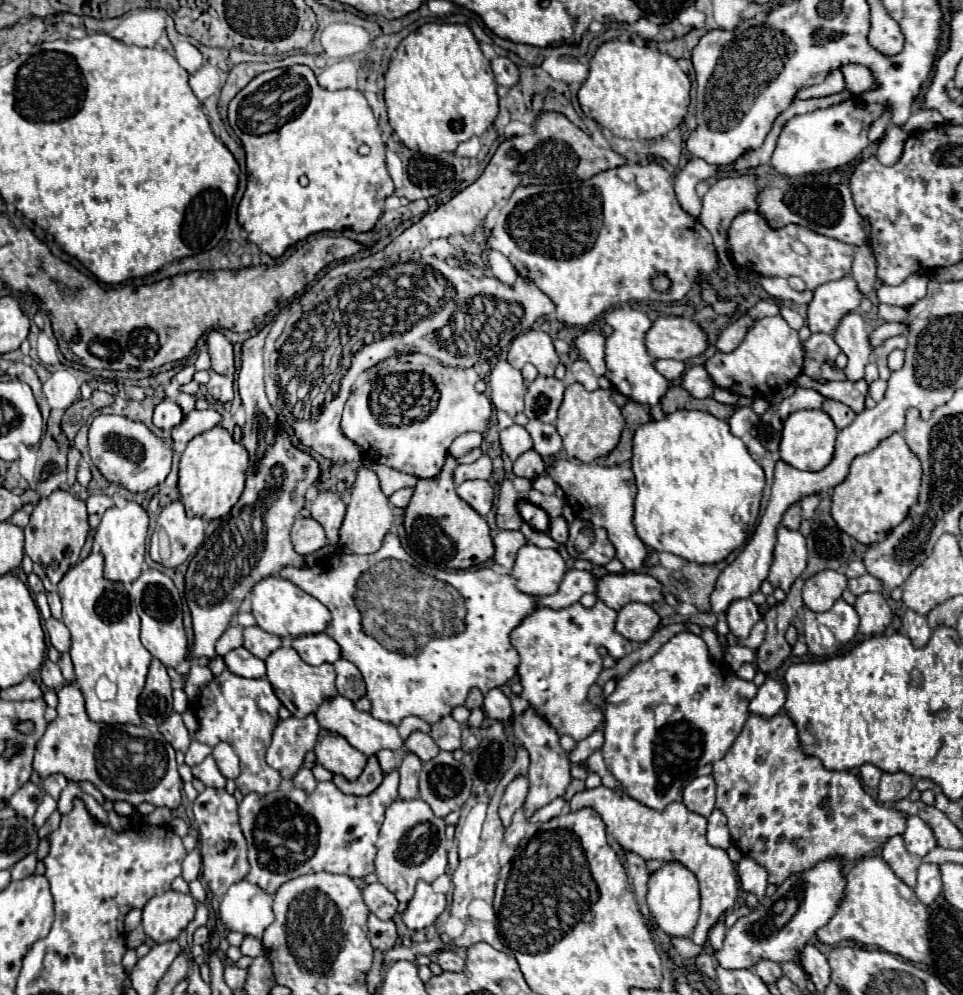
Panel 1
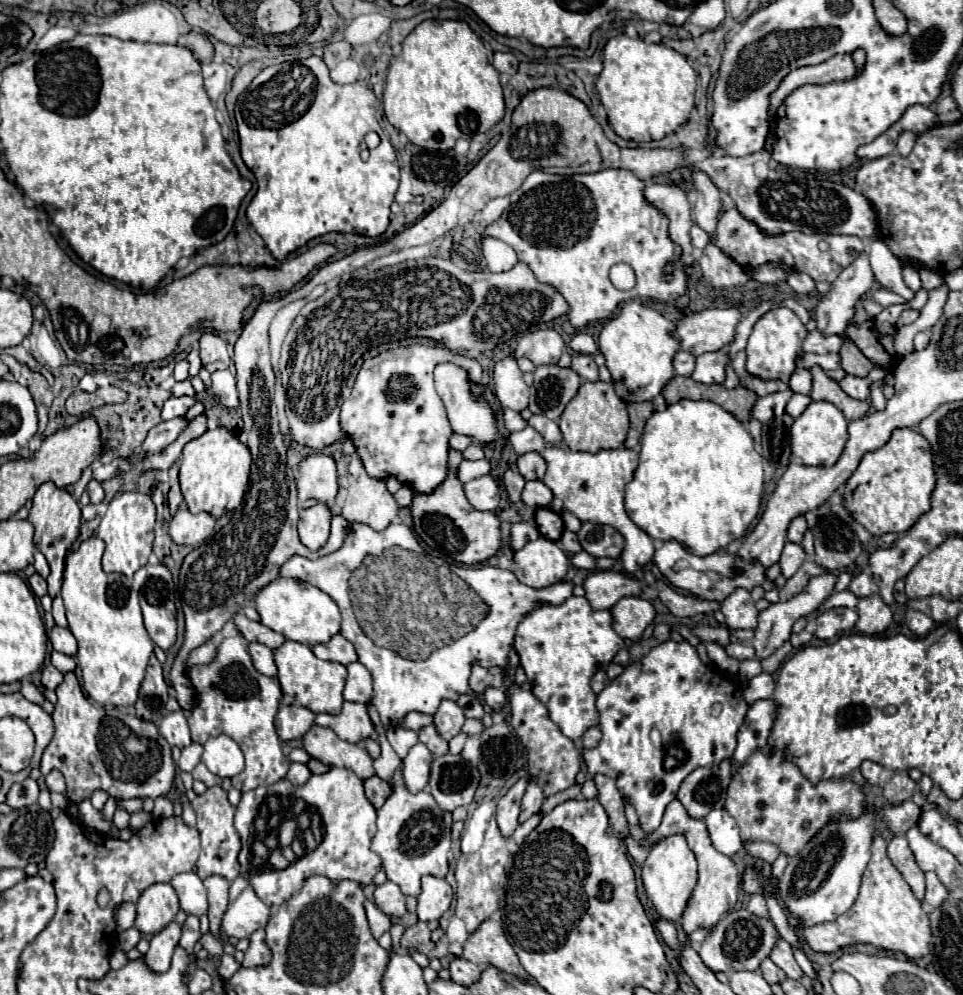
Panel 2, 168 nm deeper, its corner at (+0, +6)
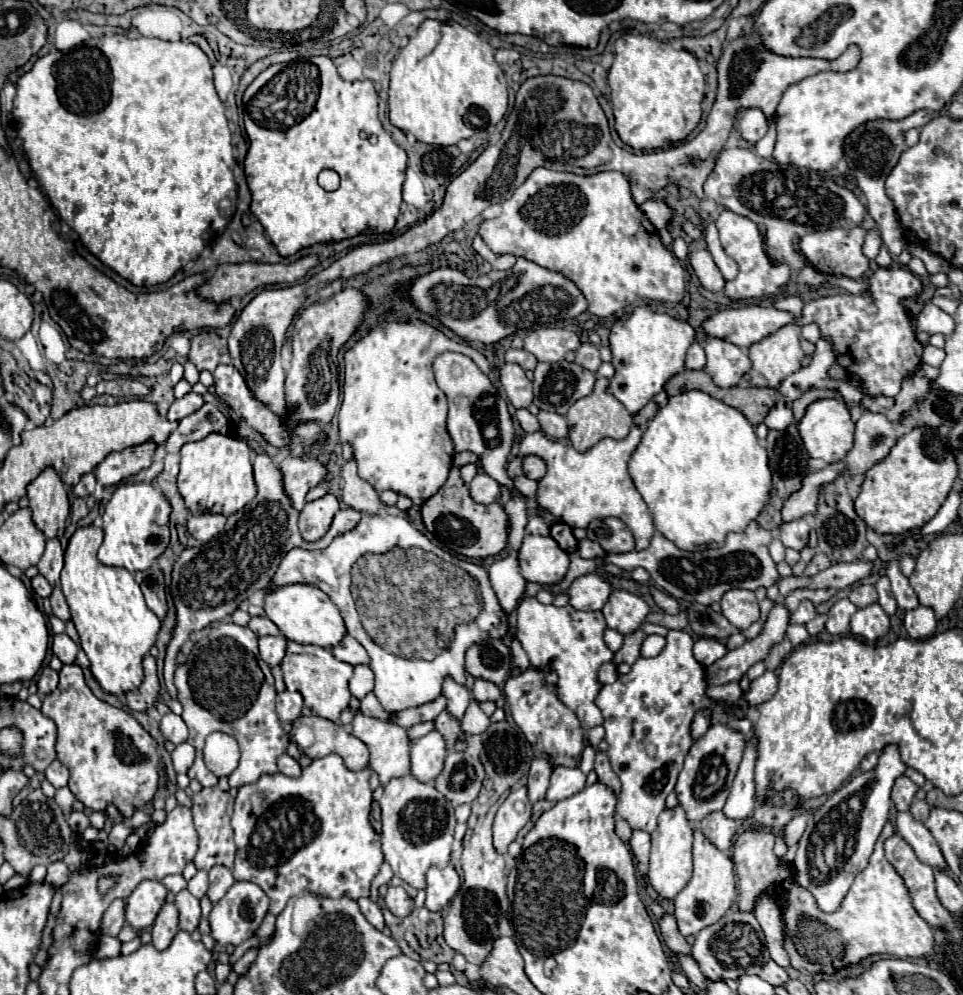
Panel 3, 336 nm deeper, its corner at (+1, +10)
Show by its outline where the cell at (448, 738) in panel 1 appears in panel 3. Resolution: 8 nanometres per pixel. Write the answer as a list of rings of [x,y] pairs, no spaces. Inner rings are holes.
[[[446,678],[444,686],[442,686],[442,694],[446,698],[446,712],[454,718],[454,720],[462,720],[468,704],[470,704],[470,694],[466,690],[466,686],[456,684],[454,680]]]

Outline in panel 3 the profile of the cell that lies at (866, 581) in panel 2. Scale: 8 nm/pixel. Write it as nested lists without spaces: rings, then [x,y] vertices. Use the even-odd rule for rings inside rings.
[[[860,584],[860,586],[854,586],[854,588],[852,588],[852,592],[848,594],[848,598],[850,598],[858,608],[862,608],[862,606],[868,606],[868,604],[876,602],[876,600],[878,600],[878,594],[876,594],[876,588],[874,588],[872,584]]]

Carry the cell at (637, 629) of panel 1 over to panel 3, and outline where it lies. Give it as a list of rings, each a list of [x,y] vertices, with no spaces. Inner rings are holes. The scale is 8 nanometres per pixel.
[[[614,590],[606,606],[602,608],[608,628],[624,636],[638,630],[640,624],[646,620],[648,612],[650,612],[650,606],[640,596],[630,594],[626,590]]]

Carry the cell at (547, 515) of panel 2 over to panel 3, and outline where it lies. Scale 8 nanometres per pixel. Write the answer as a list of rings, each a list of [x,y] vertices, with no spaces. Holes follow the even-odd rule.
[[[556,522],[556,524],[552,524],[552,528],[550,528],[550,536],[558,542],[558,546],[562,546],[562,550],[574,552],[576,538],[574,538],[570,526],[566,526],[564,522]]]

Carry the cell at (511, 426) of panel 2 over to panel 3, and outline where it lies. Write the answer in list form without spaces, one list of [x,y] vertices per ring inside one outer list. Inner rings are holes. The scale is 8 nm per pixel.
[[[516,410],[516,418],[518,418],[518,422],[520,422],[520,426],[522,426],[524,432],[536,432],[536,430],[540,430],[540,426],[536,422],[536,416],[532,416],[528,410]]]

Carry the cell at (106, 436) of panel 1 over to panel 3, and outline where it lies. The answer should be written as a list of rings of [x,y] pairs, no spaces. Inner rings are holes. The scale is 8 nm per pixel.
[[[204,404],[202,408],[198,408],[196,412],[178,422],[178,428],[168,436],[164,448],[166,452],[176,454],[186,442],[202,440],[210,432],[222,432],[226,424],[228,422],[224,414],[214,404]]]

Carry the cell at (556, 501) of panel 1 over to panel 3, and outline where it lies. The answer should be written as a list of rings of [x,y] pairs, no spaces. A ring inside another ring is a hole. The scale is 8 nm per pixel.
[[[518,476],[518,478],[514,478],[514,488],[522,496],[526,496],[528,500],[534,500],[536,498],[536,492],[538,492],[538,482],[536,480],[530,480],[526,476]]]

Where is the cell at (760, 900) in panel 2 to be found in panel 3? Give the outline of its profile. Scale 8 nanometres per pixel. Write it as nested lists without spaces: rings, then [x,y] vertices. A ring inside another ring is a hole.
[[[762,894],[756,900],[754,916],[766,934],[766,942],[768,942],[766,948],[770,952],[770,958],[782,968],[788,968],[790,956],[784,950],[784,918],[780,912],[780,906],[776,904],[774,898],[770,898],[768,894]]]

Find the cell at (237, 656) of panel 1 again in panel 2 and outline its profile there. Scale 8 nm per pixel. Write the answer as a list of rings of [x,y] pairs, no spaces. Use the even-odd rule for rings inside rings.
[[[249,644],[249,654],[253,658],[255,668],[265,674],[265,676],[275,676],[277,674],[277,666],[275,666],[275,658],[273,658],[273,650],[263,646],[263,644]]]

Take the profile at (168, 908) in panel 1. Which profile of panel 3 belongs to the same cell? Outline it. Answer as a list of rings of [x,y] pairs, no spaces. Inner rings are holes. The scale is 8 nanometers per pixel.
[[[142,880],[126,900],[126,922],[134,930],[150,928],[166,904],[166,886],[156,880]]]

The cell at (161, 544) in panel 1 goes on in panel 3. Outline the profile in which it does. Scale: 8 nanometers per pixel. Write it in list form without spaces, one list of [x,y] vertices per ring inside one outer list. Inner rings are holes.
[[[204,512],[204,514],[196,514],[196,516],[190,514],[186,528],[188,528],[188,534],[194,536],[196,540],[208,542],[224,530],[224,524],[226,524],[226,516]]]

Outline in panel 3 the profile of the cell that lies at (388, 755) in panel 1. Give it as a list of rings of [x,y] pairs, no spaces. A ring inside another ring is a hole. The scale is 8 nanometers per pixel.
[[[358,712],[352,720],[352,729],[354,736],[368,746],[370,768],[380,776],[382,786],[386,786],[390,778],[404,776],[408,772],[410,746],[404,728]]]

